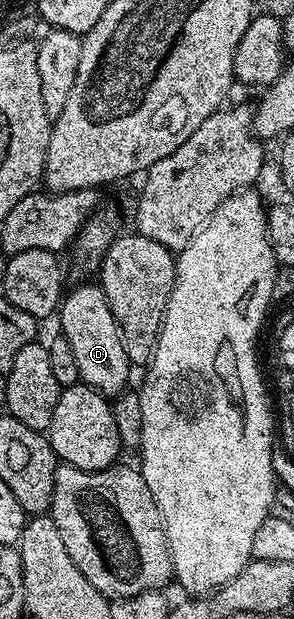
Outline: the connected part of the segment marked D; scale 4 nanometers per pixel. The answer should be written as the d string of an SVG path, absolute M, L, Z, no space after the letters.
M97 283L82 284L65 293L60 305L62 316L61 335L66 337L68 346L72 346L72 355L76 358L76 366L80 369L79 381L95 388L107 398L117 398L127 391L132 365L124 350L122 332L118 328L116 318L112 318L112 310L108 306L108 298Z

